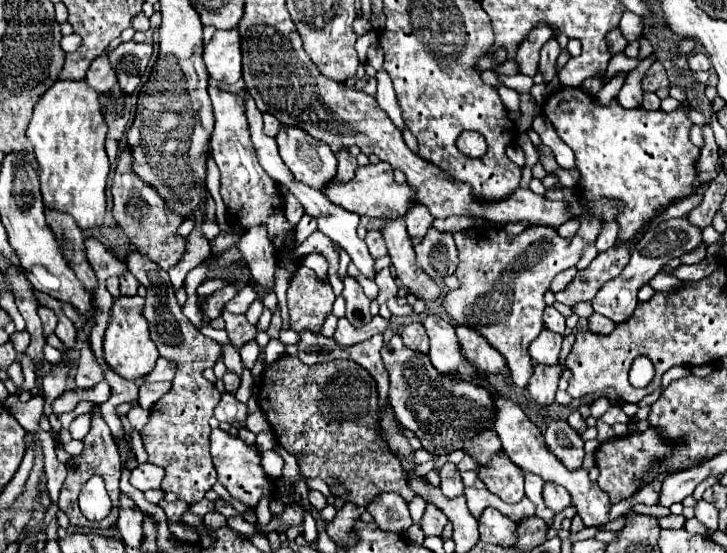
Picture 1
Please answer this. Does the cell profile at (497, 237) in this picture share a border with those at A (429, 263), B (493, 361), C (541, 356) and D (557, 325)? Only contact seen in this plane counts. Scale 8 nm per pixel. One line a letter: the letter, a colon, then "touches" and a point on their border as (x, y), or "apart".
A: touches (457, 253)
B: touches (487, 340)
C: touches (530, 344)
D: touches (542, 316)

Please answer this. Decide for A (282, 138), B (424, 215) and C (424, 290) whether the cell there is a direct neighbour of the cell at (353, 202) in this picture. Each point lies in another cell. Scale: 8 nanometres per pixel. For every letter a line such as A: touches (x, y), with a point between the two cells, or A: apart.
A: touches (327, 184)
B: touches (409, 209)
C: touches (391, 218)

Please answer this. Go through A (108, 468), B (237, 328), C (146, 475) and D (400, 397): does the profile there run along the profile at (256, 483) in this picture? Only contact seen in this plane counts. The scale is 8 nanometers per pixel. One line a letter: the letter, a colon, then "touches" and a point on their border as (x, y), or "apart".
A: apart
B: apart
C: apart
D: apart

